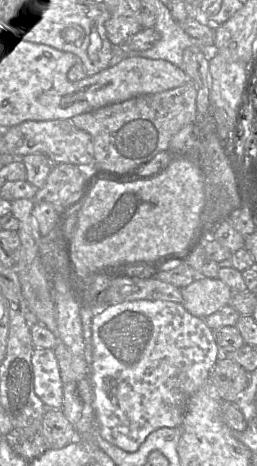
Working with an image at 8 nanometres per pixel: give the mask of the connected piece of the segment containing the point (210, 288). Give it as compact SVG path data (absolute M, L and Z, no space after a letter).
M197 278L181 289L183 307L192 315L206 318L229 305L232 290L219 278Z

